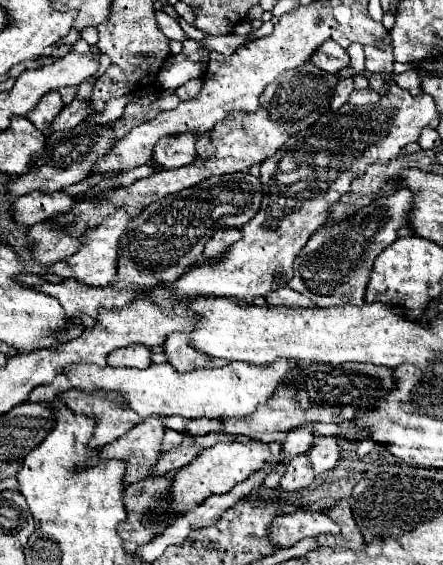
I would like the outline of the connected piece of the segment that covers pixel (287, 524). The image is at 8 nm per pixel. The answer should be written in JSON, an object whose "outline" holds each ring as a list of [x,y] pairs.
{"outline":[[[296,511],[290,515],[282,515],[276,517],[270,525],[268,525],[268,533],[270,533],[270,543],[274,547],[286,549],[292,547],[294,543],[298,543],[304,537],[316,537],[322,533],[338,533],[338,525],[324,515],[322,511]]]}

